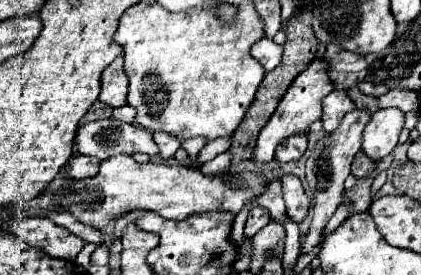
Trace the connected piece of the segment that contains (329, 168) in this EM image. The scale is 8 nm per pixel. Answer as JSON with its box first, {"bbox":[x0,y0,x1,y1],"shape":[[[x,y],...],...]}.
{"bbox":[301,109,371,255],"shape":[[[361,109],[347,113],[333,133],[321,137],[321,141],[315,145],[311,157],[307,159],[307,183],[309,183],[311,191],[315,193],[315,205],[311,207],[313,219],[311,219],[309,233],[305,235],[305,241],[301,243],[301,255],[311,253],[319,245],[327,221],[337,211],[337,207],[343,199],[343,193],[345,193],[345,187],[343,187],[345,177],[351,173],[351,169],[349,169],[351,161],[353,161],[355,153],[361,149],[361,133],[363,133],[369,119],[371,117],[367,115],[367,111],[361,111]]]}

